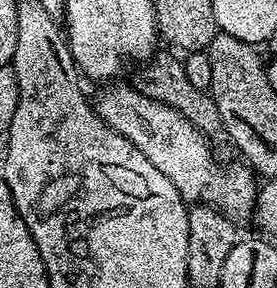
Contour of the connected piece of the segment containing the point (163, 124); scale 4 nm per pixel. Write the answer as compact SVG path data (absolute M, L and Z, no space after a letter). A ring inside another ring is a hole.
M108 82L104 86L107 88L93 99L95 111L114 131L121 133L121 137L137 145L137 149L149 157L151 164L161 169L173 185L177 185L177 193L181 193L184 203L194 205L202 201L223 212L232 221L239 221L254 212L257 175L250 166L242 162L218 163L207 144L210 143L208 136L202 135L193 124L185 121L181 113L169 109L169 105L161 101L145 97L130 82L119 82Z

